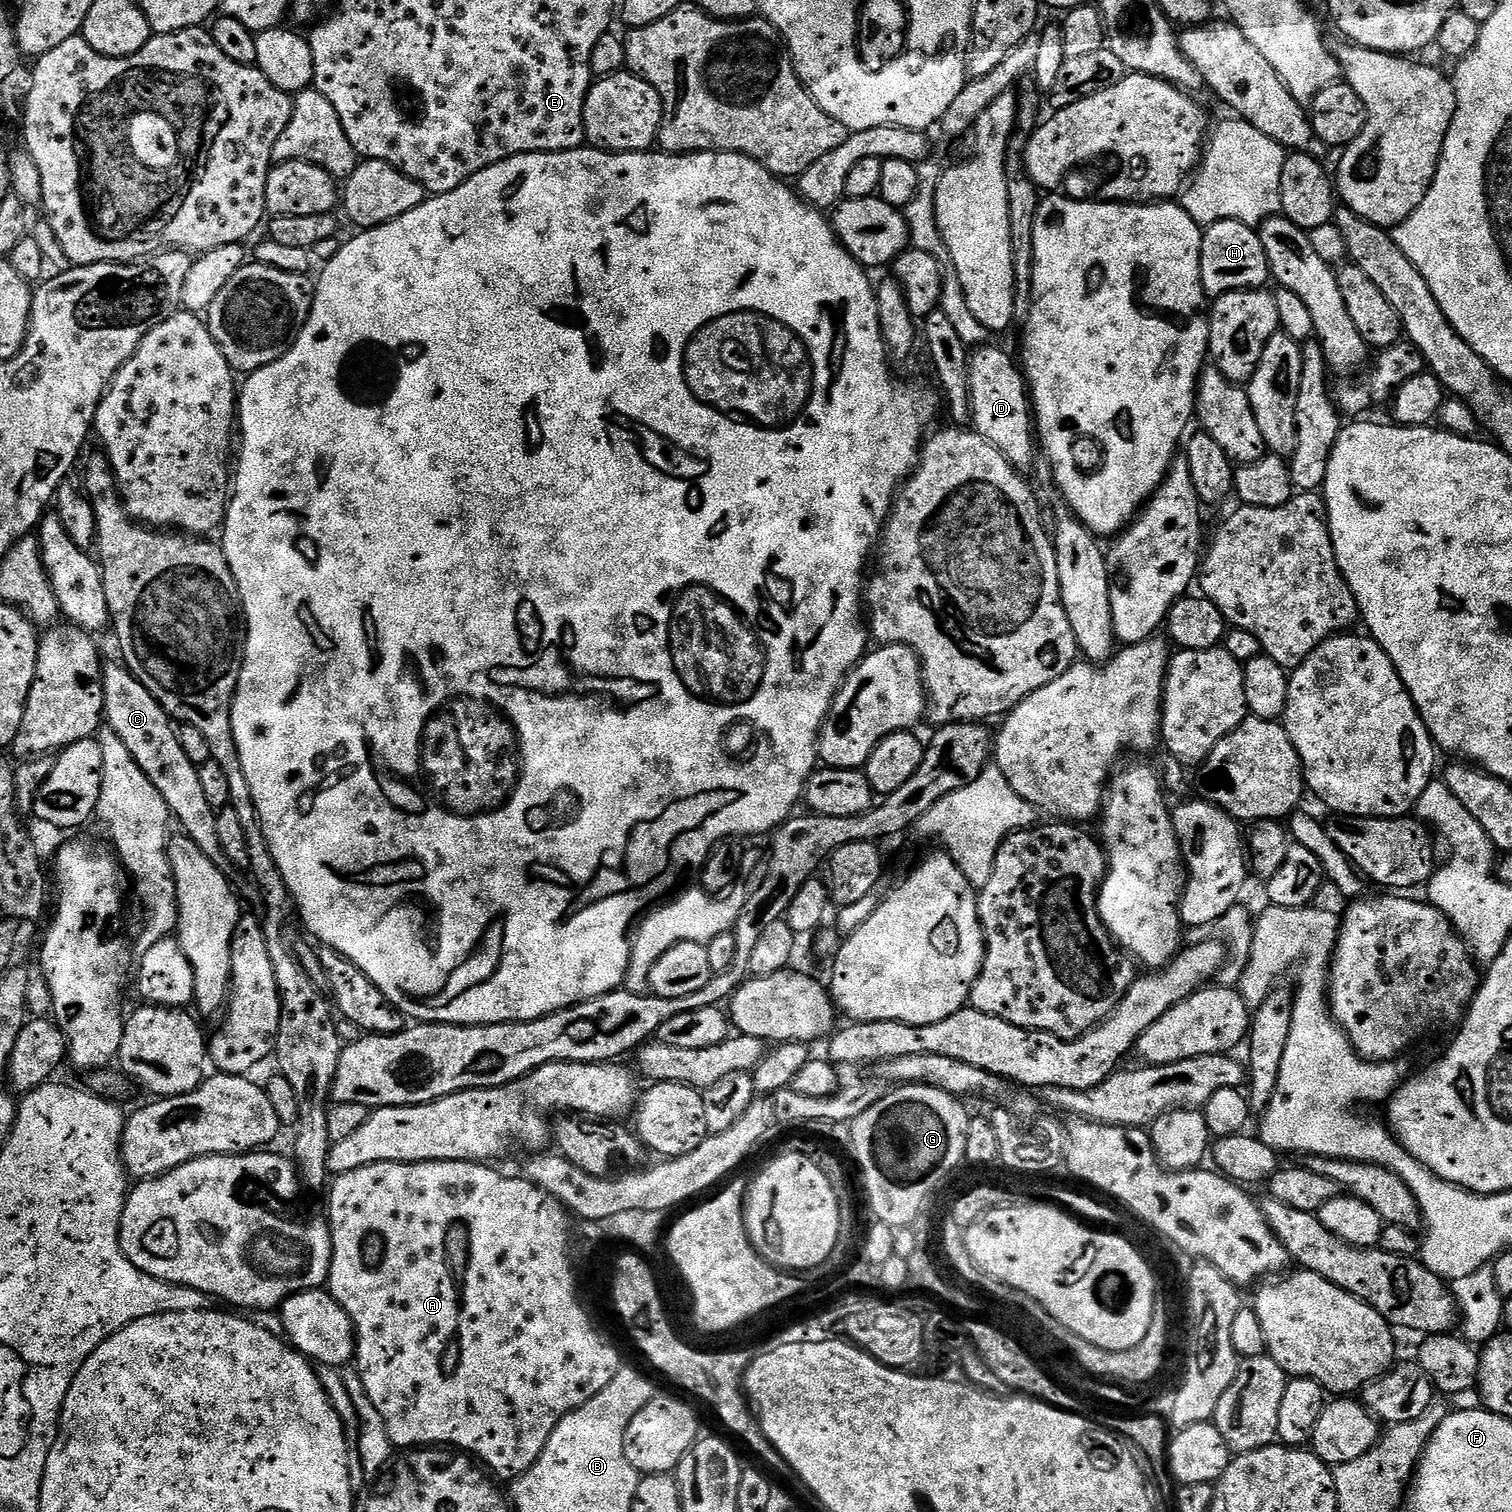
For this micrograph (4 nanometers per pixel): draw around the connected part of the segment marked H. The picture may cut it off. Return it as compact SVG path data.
M1233 220L1207 225L1200 247L1200 281L1209 297L1224 296L1227 292L1260 290L1269 280L1266 250L1262 250L1260 233L1253 225Z

